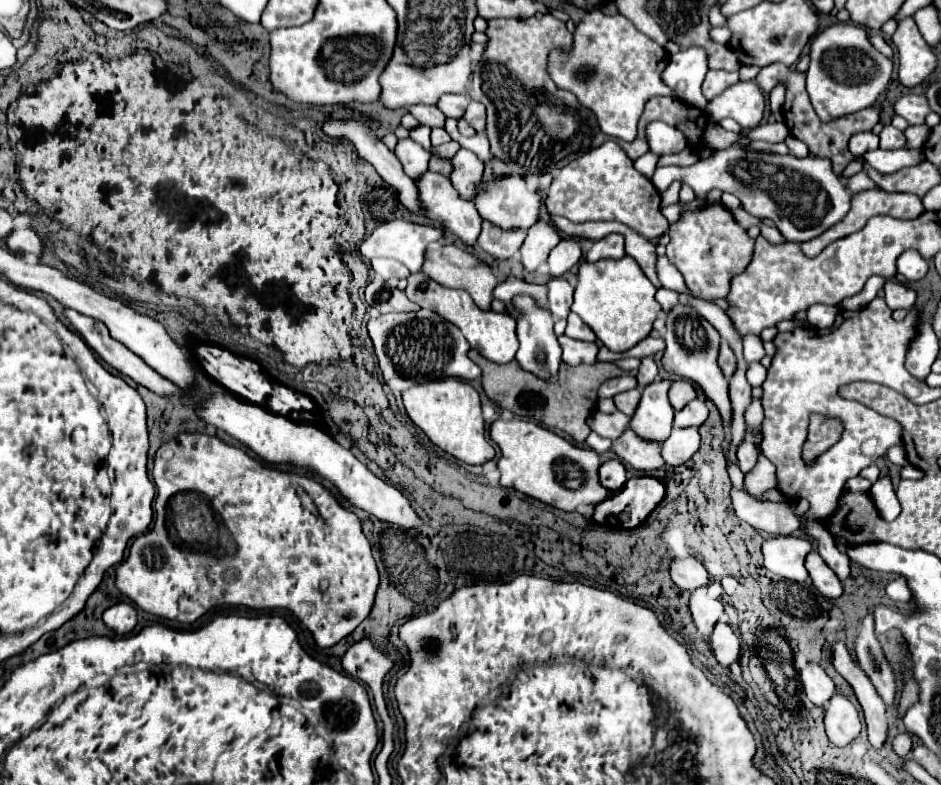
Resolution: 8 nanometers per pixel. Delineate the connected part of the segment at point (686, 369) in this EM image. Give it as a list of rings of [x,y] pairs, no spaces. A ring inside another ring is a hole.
[[[676,304],[666,316],[664,340],[666,340],[666,350],[662,356],[664,368],[672,374],[678,374],[678,376],[698,384],[720,410],[724,426],[730,426],[732,408],[730,408],[730,398],[728,398],[728,382],[722,376],[722,370],[716,362],[720,334],[714,330],[714,326],[710,326],[710,322],[706,322],[706,318],[702,318],[690,304]]]

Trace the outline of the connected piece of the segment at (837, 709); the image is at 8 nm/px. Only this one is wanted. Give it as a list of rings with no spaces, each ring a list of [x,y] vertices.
[[[834,694],[830,698],[826,710],[826,734],[836,746],[850,744],[860,734],[860,716],[856,706],[842,694]]]

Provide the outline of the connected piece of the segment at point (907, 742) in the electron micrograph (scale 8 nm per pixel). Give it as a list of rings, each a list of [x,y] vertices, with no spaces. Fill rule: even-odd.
[[[900,734],[900,736],[894,738],[894,744],[892,746],[894,746],[894,752],[904,758],[912,750],[912,740],[910,740],[908,734]]]

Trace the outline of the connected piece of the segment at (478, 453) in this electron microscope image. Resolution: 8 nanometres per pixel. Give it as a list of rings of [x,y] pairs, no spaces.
[[[456,378],[434,380],[426,384],[414,384],[412,388],[402,392],[404,408],[410,420],[424,430],[424,434],[444,452],[456,456],[466,464],[484,464],[496,456],[496,450],[486,440],[482,410],[480,410],[480,396],[478,392]]]

